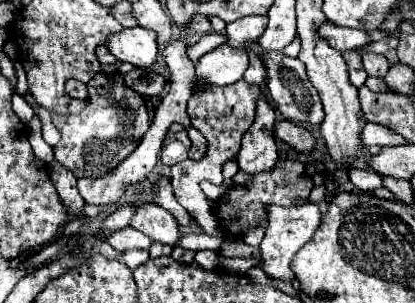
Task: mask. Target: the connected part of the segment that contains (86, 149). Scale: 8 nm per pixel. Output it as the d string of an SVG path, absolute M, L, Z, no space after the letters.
M98 73L88 83L90 105L70 117L54 117L54 125L60 129L62 139L54 147L54 157L60 165L72 171L76 177L102 177L118 167L150 129L148 107L140 101L140 95L126 89L120 81L108 81L104 73Z

